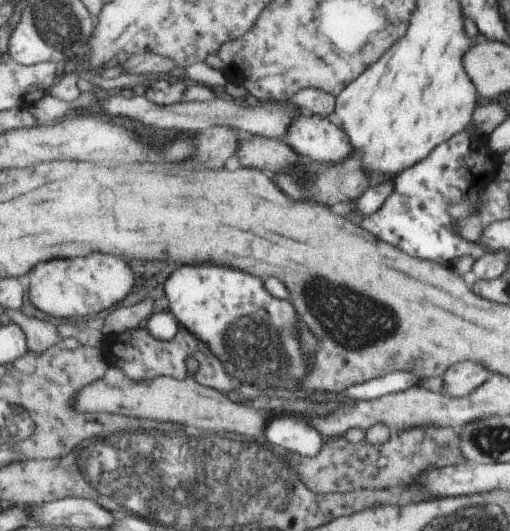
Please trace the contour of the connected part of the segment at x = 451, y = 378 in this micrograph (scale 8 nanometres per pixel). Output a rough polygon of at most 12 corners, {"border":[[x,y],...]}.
{"border":[[467,361],[444,373],[442,393],[462,398],[491,377]]}

